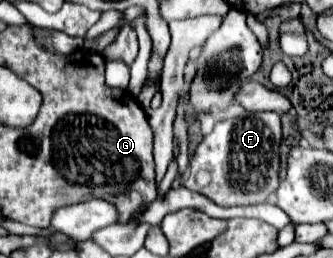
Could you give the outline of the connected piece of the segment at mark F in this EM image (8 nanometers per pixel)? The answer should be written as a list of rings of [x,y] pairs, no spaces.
[[[274,111],[224,119],[216,123],[214,131],[196,147],[184,187],[208,197],[220,207],[264,203],[280,183],[280,141],[282,125]]]

